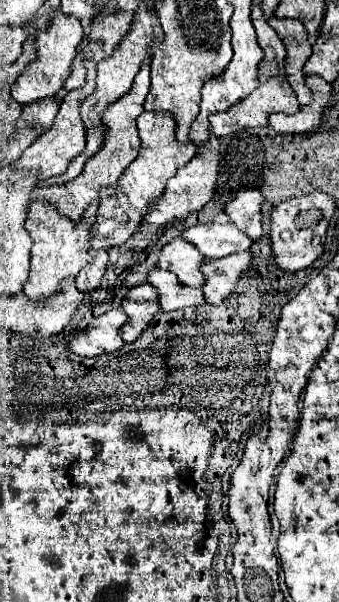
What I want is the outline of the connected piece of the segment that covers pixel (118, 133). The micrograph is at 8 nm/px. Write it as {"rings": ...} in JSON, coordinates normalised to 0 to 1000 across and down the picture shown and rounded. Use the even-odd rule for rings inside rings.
{"rings":[[[425,101],[413,121],[401,125],[395,131],[395,141],[389,141],[389,151],[378,158],[366,158],[360,164],[348,164],[336,174],[324,174],[313,184],[307,184],[307,204],[319,208],[319,218],[313,218],[313,234],[307,234],[307,244],[260,267],[260,274],[248,277],[242,291],[230,291],[218,301],[206,304],[189,304],[189,307],[159,307],[159,311],[100,311],[94,314],[94,334],[112,334],[112,331],[130,331],[136,337],[159,341],[165,350],[177,357],[195,357],[206,360],[206,367],[230,370],[248,357],[248,350],[260,347],[260,341],[271,334],[295,334],[295,314],[301,311],[342,311],[348,304],[348,294],[378,281],[378,274],[401,264],[407,251],[413,251],[413,228],[407,228],[407,211],[401,211],[401,194],[413,188],[425,188],[425,164],[437,158],[437,145],[442,145],[442,101]]]}

